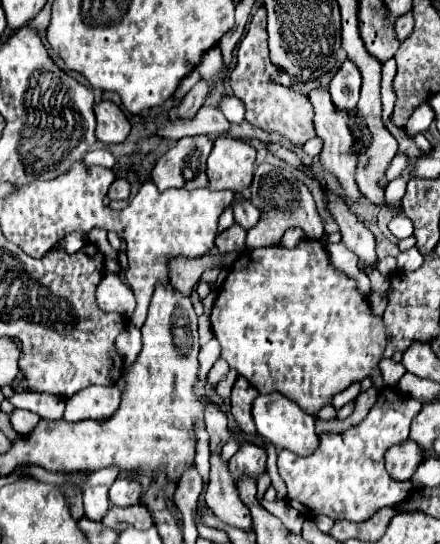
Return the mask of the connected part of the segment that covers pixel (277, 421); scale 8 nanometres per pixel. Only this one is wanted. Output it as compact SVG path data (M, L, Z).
M272 392L272 394L258 396L256 402L252 404L252 416L256 422L258 434L262 438L266 438L268 442L272 442L278 450L286 448L294 454L308 456L318 446L318 434L314 428L314 418L310 414L306 414L304 410L300 410L300 406L296 406L290 398L284 398L284 394Z

